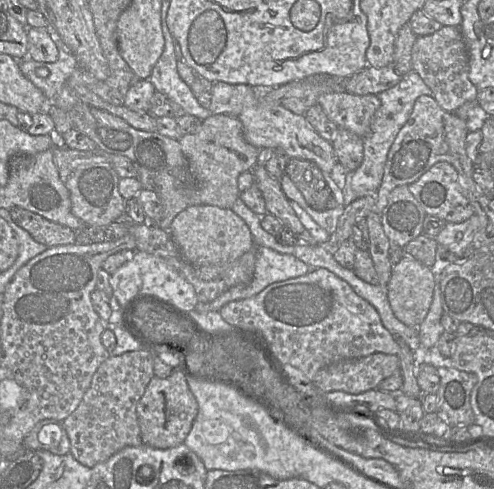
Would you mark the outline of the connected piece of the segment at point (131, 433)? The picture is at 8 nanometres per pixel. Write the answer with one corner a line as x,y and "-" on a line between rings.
145,349
125,352
118,356
110,355
101,363
78,407
62,421
70,441
70,454
78,462
91,469
124,447
142,444
136,412
137,403
153,376
153,354

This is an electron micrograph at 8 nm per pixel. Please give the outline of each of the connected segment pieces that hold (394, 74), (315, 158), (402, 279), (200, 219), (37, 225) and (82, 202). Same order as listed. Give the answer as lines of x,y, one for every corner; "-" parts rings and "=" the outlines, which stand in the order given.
367,65
360,72
341,79
345,92
355,95
378,95
379,93
397,85
403,75
392,66
375,68
=
213,83
211,114
226,114
238,118
243,125
244,139
251,145
263,149
283,151
288,158
299,158
314,162
323,173
339,174
333,145
322,138
307,122
305,116
298,115
280,103
268,103
264,96
273,88
246,84
=
404,256
393,266
387,285
388,301
395,317
407,326
418,327
431,306
435,281
433,269
=
191,205
181,211
169,228
183,258
202,280
215,280
239,257
249,251
253,237
248,225
232,209
213,205
=
13,207
9,212
18,226
26,230
36,242
48,248
76,243
77,232
67,226
20,207
=
52,147
54,163
61,181
69,191
71,211
87,226
106,228
126,216
126,200
119,192
120,177
99,151
79,151

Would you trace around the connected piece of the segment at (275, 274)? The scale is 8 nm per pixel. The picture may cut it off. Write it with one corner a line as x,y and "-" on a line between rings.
257,246
254,277
247,285
237,285
209,303
198,302
195,311
220,311
229,302
251,298
267,286
303,276
311,269
309,265
290,254
282,254
268,247

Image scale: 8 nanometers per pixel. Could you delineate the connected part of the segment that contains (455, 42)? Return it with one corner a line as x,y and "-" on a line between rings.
442,26
427,36
417,37
412,47
412,69
433,91
439,106
450,113
477,99
478,89
469,79
469,54
460,27

